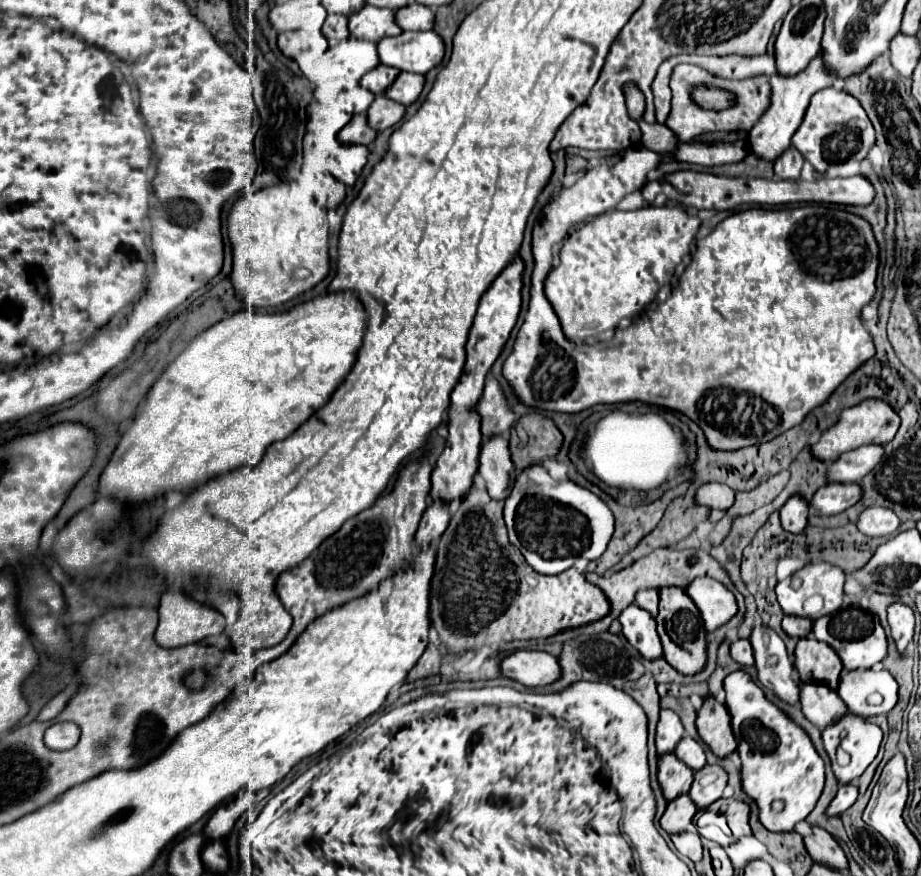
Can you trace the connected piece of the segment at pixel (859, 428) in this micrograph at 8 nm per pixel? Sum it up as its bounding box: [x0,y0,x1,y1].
[811,399,901,463]

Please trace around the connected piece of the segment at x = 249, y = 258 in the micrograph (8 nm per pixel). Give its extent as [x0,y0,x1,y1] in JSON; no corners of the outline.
[229,181,329,307]

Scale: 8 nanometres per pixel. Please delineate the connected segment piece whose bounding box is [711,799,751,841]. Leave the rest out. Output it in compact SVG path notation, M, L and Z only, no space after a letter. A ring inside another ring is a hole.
M717 799L711 809L727 815L727 823L733 831L735 841L743 835L751 835L751 827L749 827L749 807L743 801L737 799Z

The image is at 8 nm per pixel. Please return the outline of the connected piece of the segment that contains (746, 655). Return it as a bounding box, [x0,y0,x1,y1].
[731,639,755,667]

